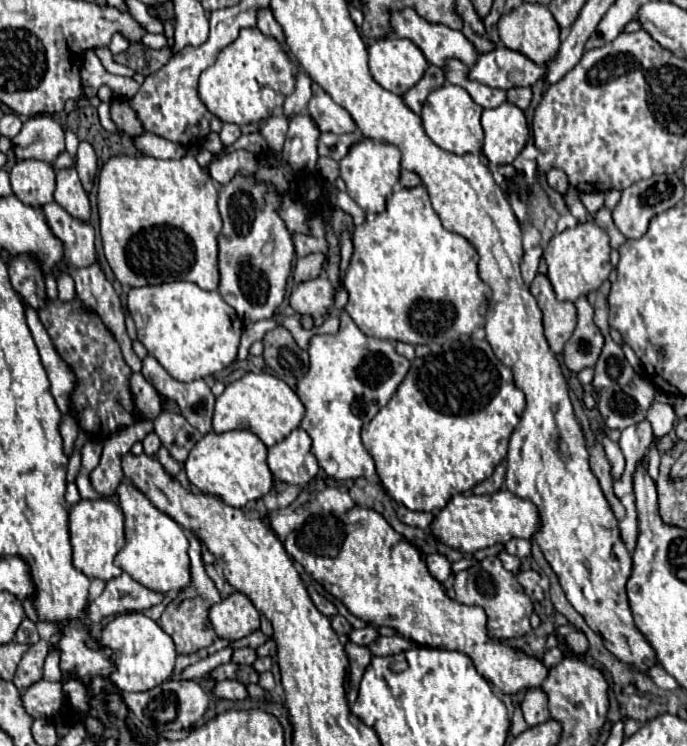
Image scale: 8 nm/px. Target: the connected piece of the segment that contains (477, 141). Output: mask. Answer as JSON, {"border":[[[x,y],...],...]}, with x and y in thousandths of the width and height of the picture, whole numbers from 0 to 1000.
{"border":[[[645,113],[642,118],[630,121],[622,129],[622,134],[616,139],[613,161],[616,161],[616,172],[619,172],[622,182],[645,201],[654,201],[659,206],[680,206],[680,204],[697,206],[700,196],[703,196],[700,150],[703,150],[703,145],[697,145],[697,139],[691,139],[686,134],[686,129],[677,118],[668,118],[659,113]]]}

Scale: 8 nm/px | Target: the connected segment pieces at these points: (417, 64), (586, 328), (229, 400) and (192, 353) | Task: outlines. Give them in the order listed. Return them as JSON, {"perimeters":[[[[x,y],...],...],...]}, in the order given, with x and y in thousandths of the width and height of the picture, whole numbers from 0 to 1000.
{"perimeters":[[[[555,51],[537,64],[537,94],[549,113],[587,129],[619,99],[624,83],[616,70],[590,51]]],[[[846,397],[840,405],[840,437],[828,458],[822,461],[820,480],[828,496],[843,499],[854,491],[863,491],[878,466],[878,448],[863,429],[863,413],[854,397]]],[[[360,499],[351,509],[330,515],[328,525],[316,534],[310,552],[310,579],[325,582],[336,576],[362,576],[371,584],[377,584],[377,590],[386,598],[397,598],[409,592],[426,574],[435,571],[441,555],[444,547],[438,536],[412,509],[389,499]]],[[[278,378],[191,386],[185,413],[197,429],[199,453],[255,509],[278,512],[307,504],[345,480],[354,432],[319,391],[298,391]]]]}

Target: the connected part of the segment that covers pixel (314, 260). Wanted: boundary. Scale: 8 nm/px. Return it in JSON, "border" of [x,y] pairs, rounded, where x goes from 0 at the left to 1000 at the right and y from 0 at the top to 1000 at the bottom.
{"border":[[[467,338],[461,340],[447,340],[438,343],[429,354],[429,378],[441,378],[441,375],[453,375],[459,370],[464,370],[470,365],[470,354],[473,354],[473,343]]]}

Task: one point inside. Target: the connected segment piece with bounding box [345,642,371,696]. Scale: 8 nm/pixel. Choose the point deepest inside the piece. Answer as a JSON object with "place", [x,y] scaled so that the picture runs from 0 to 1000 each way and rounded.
{"place":[523,879]}

